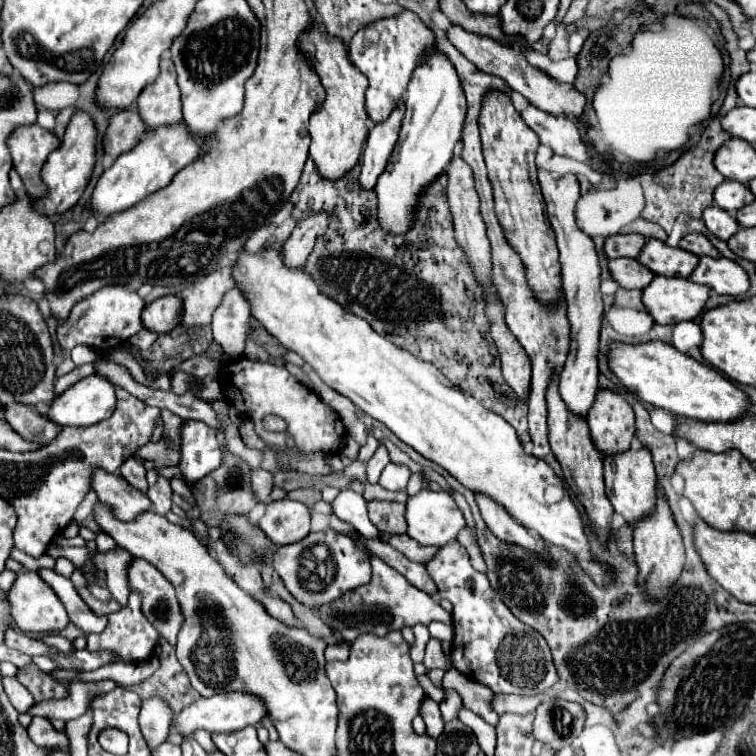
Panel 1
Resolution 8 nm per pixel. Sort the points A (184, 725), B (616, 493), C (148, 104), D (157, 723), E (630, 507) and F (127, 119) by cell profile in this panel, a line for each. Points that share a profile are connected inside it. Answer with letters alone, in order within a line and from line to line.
A
B E
C
D
F

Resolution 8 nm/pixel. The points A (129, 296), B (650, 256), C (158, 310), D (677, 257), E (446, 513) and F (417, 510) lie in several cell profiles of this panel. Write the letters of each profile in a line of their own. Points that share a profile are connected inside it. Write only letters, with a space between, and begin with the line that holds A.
A
B D
C
E F

